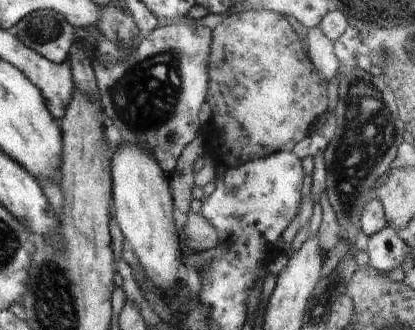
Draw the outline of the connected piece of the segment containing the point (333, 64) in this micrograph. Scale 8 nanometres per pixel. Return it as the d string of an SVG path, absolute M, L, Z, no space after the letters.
M319 26L308 29L305 38L319 76L328 82L337 80L339 61L335 56L333 43L320 31Z

